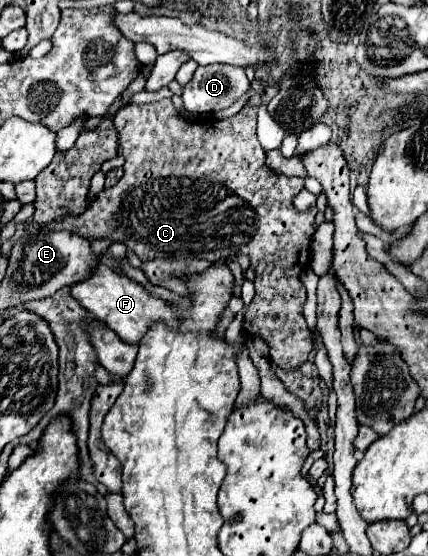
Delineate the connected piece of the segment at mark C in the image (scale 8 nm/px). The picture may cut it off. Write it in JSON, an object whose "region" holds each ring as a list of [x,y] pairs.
{"region":[[[170,99],[150,105],[124,105],[114,115],[120,145],[119,154],[126,159],[124,175],[114,187],[104,187],[88,209],[80,215],[66,213],[52,225],[38,225],[38,231],[70,231],[88,241],[104,239],[120,241],[126,249],[134,251],[142,261],[150,259],[208,259],[216,261],[230,253],[246,255],[254,267],[256,295],[244,309],[246,337],[260,337],[270,347],[270,361],[282,369],[298,369],[308,361],[312,341],[308,337],[302,307],[306,303],[306,289],[300,281],[302,267],[310,259],[312,223],[318,209],[300,213],[294,209],[292,199],[304,187],[302,177],[284,177],[274,173],[264,163],[264,149],[256,137],[256,107],[246,107],[230,119],[216,121],[184,121],[178,117]]]}

